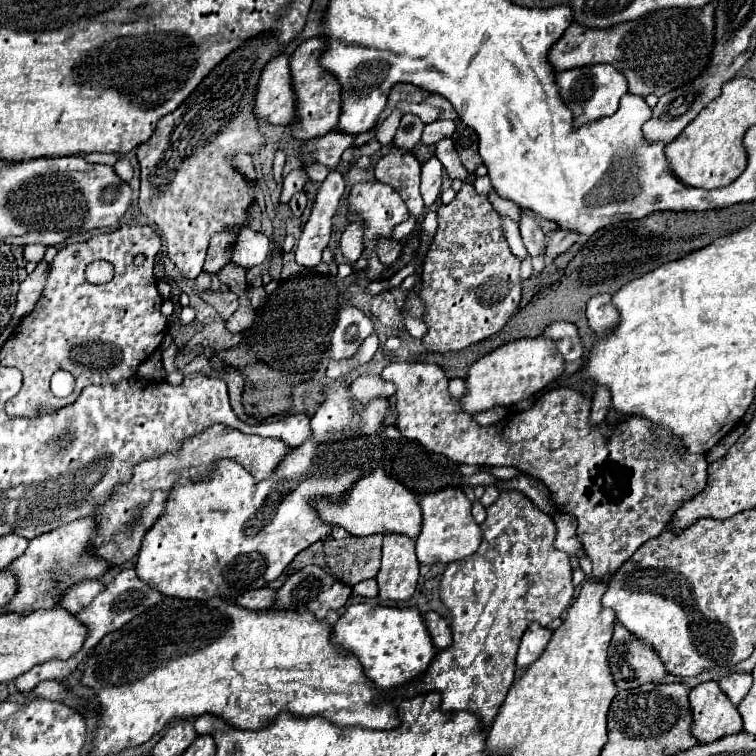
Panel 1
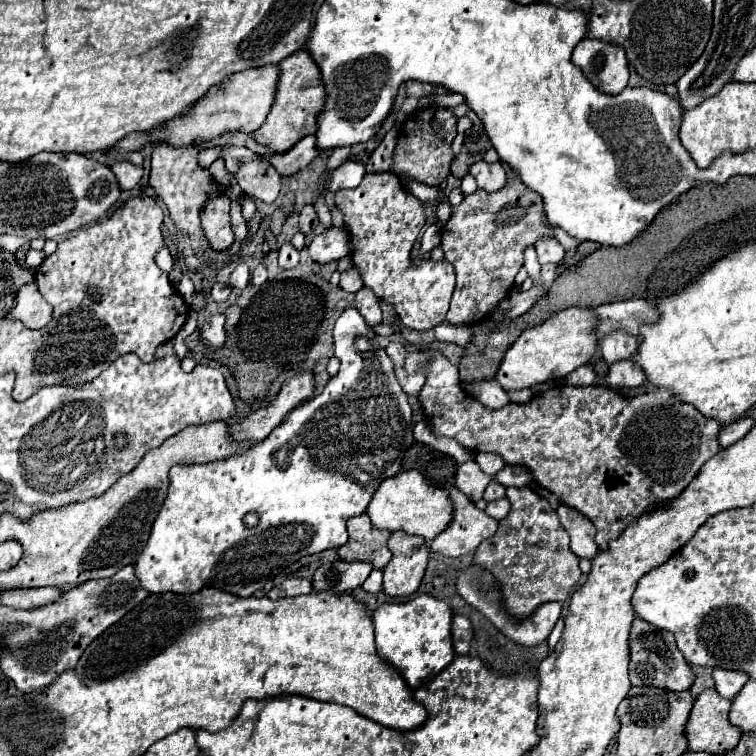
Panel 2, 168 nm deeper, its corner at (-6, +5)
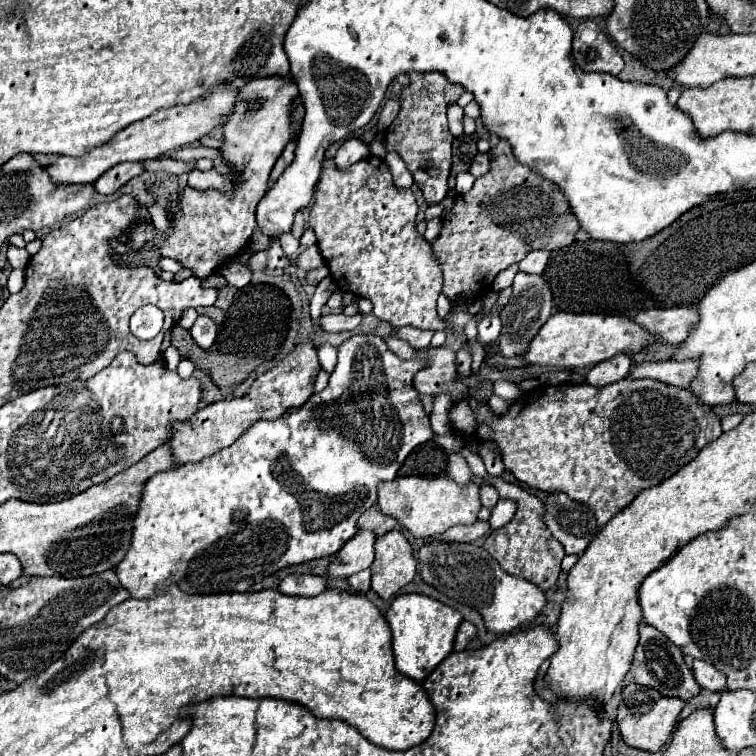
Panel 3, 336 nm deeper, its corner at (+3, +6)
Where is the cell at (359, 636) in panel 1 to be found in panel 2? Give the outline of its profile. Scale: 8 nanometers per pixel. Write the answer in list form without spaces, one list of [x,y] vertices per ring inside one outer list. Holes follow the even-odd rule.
[[[416,595],[406,603],[386,603],[372,613],[376,629],[376,647],[380,657],[392,663],[412,689],[426,685],[454,659],[452,647],[452,617],[454,609],[436,597]]]

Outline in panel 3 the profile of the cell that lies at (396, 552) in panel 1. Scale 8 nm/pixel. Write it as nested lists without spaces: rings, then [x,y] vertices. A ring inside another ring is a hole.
[[[395,528],[375,540],[375,562],[371,564],[371,572],[371,588],[383,600],[391,600],[415,578],[417,560],[401,530]]]

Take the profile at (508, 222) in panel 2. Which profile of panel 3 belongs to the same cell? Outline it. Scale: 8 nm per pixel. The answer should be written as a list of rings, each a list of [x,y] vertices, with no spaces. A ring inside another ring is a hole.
[[[499,142],[491,148],[491,154],[495,156],[495,162],[491,164],[491,172],[483,178],[477,178],[473,188],[467,194],[457,196],[453,208],[443,216],[441,220],[441,234],[433,244],[433,252],[437,260],[443,266],[443,294],[449,300],[479,300],[479,296],[491,292],[493,280],[499,272],[503,272],[507,266],[517,264],[525,258],[527,252],[541,248],[541,250],[559,250],[569,246],[575,240],[575,232],[579,230],[579,224],[575,216],[567,208],[567,200],[559,196],[559,190],[549,180],[541,178],[539,174],[531,172],[529,168],[521,166],[507,142]]]

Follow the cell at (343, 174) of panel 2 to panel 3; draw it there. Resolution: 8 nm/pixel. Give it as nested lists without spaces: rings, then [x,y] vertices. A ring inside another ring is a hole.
[[[347,140],[339,150],[337,150],[337,156],[335,156],[335,164],[339,170],[347,170],[349,166],[353,166],[355,162],[363,160],[369,156],[369,148],[361,142],[361,140]]]

